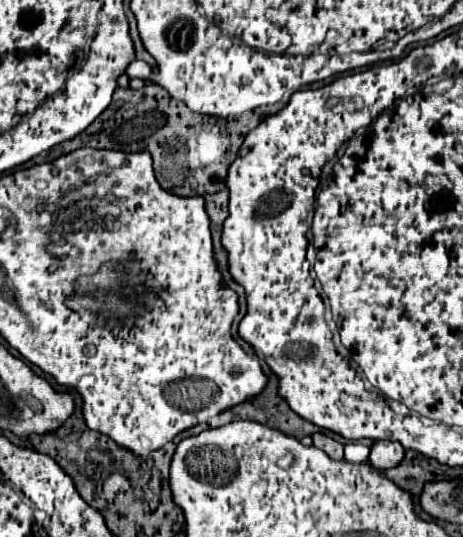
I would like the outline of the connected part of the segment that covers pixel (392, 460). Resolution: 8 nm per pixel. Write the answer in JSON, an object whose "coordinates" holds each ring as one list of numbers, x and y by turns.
{"coordinates":[[377,441,371,447,371,455,369,455,369,463,375,469,393,469,397,467,405,457,405,449,401,447,401,443,393,443,393,441]]}

